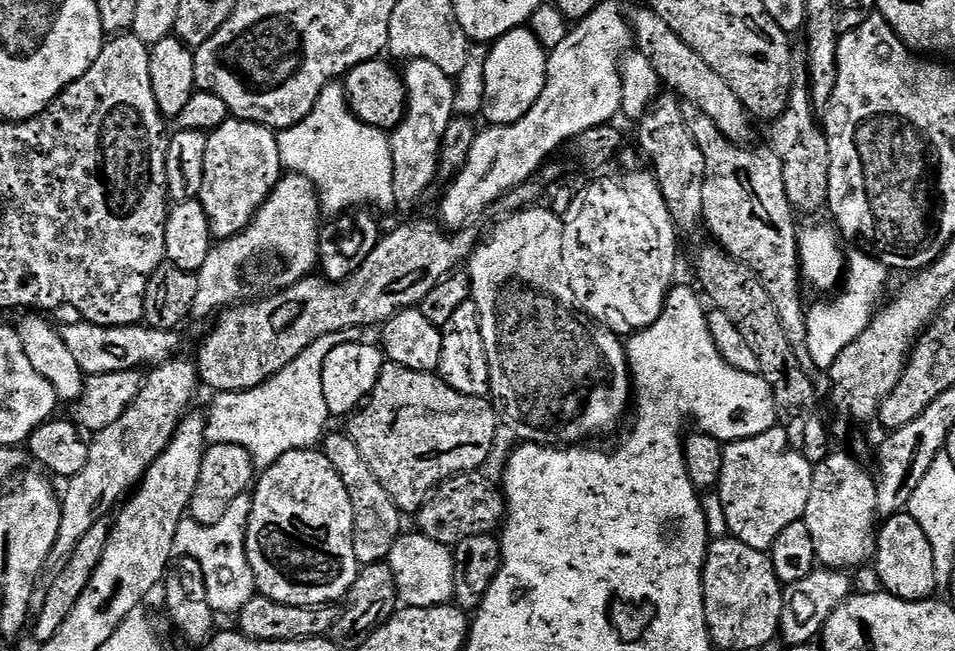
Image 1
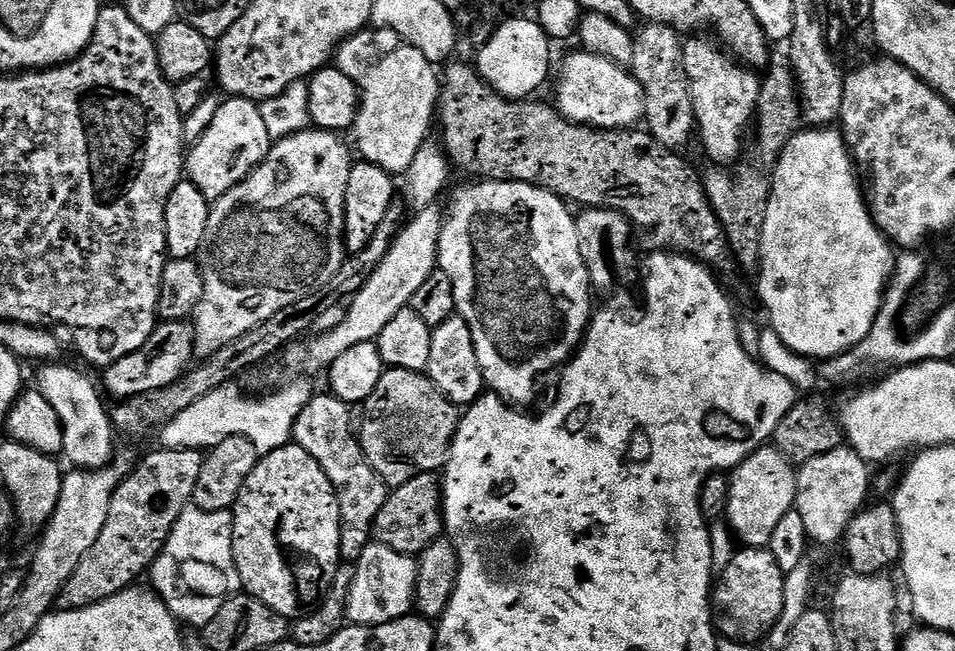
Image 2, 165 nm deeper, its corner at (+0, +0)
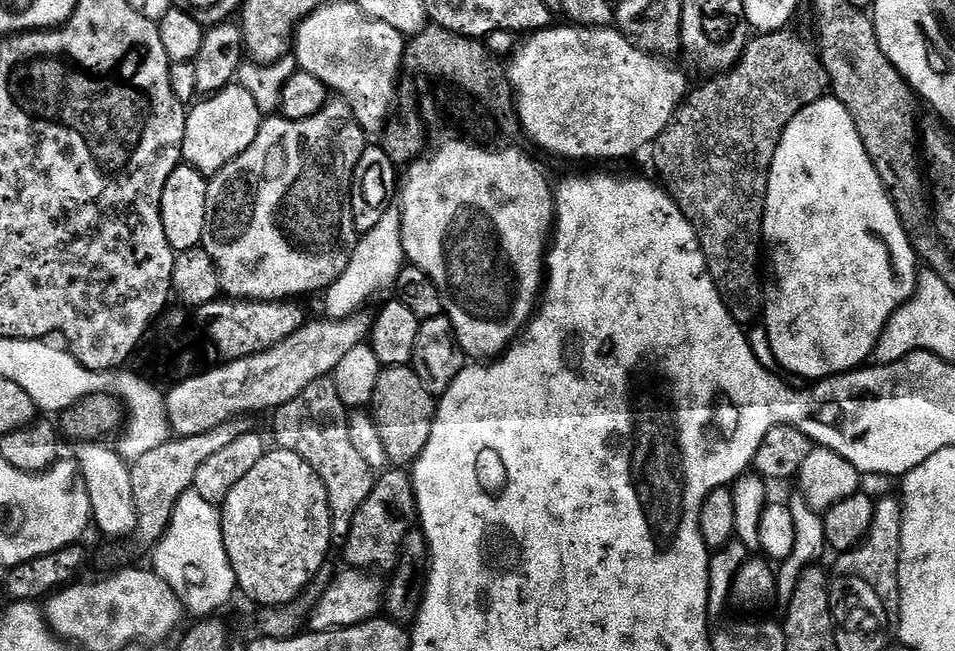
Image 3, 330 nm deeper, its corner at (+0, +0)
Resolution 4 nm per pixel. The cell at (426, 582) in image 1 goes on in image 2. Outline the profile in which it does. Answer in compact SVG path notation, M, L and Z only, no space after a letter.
M369 542L353 565L345 619L356 625L384 625L411 613L414 606L418 562L407 553Z

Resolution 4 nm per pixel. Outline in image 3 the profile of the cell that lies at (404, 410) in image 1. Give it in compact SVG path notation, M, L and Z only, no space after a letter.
M385 367L378 378L378 390L374 401L376 408L376 432L386 455L396 466L411 466L419 458L426 442L430 442L430 430L436 417L437 401L433 393L418 378L415 367Z

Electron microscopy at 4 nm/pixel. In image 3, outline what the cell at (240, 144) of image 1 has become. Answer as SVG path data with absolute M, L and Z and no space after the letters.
M242 86L213 91L209 100L193 103L186 122L183 159L205 174L221 172L238 154L242 154L260 133L262 113L254 98Z

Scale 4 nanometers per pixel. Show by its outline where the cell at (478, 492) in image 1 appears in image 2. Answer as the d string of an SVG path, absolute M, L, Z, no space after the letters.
M419 472L414 478L410 478L410 482L395 485L389 491L382 510L378 510L378 518L372 523L371 531L374 533L375 543L384 544L390 550L407 554L423 552L442 532L442 488L437 477L431 472Z

